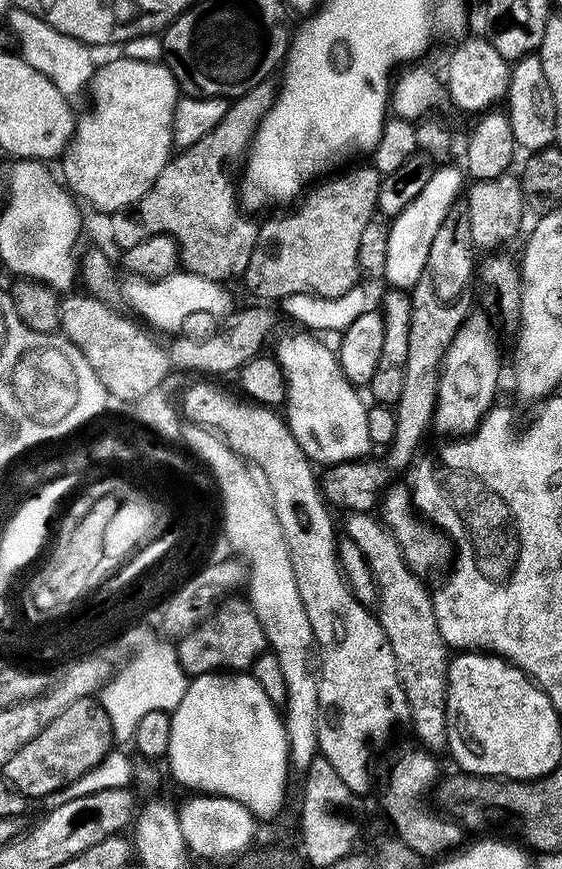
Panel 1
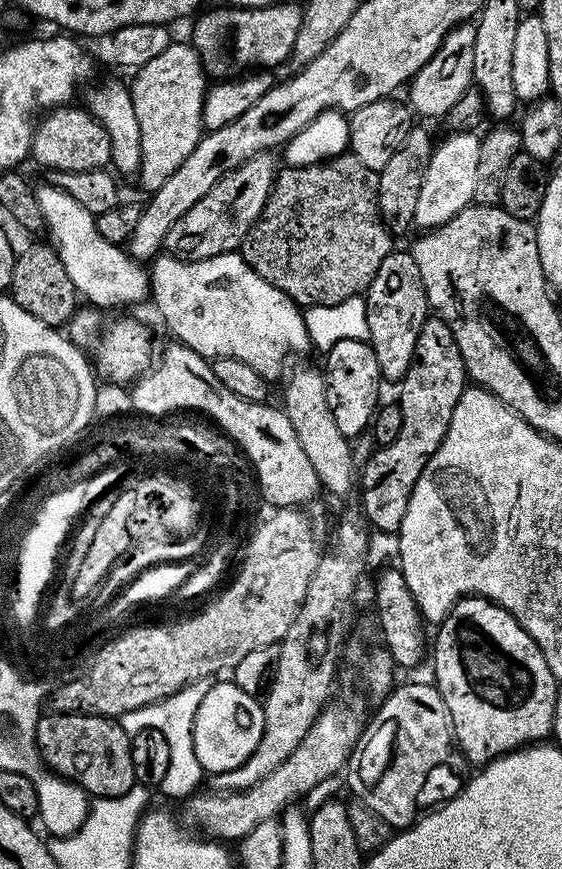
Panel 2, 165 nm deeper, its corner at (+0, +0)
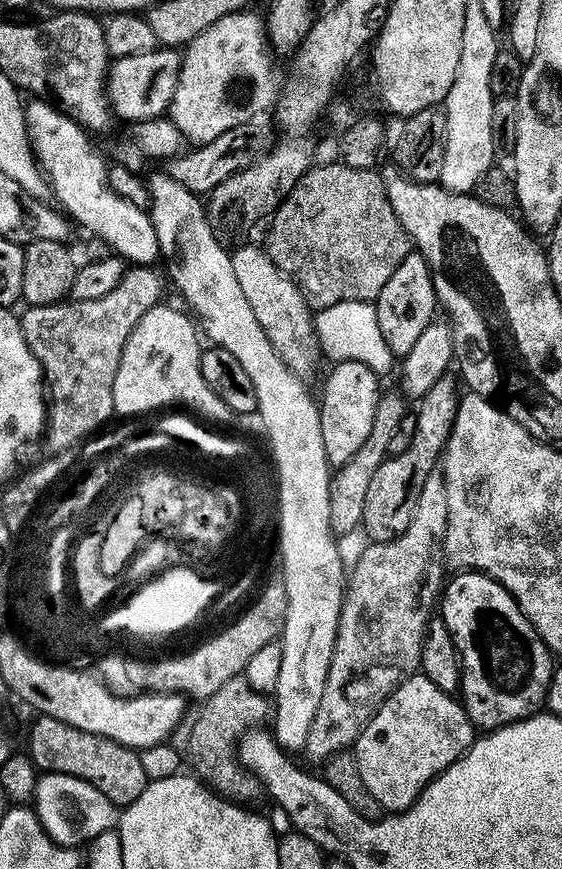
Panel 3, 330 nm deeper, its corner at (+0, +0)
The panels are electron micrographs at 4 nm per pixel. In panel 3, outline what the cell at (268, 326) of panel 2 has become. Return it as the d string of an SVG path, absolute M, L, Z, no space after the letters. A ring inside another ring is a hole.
M44 98L29 101L24 109L28 142L50 185L51 195L56 195L55 203L77 225L80 223L92 232L88 234L109 244L113 253L124 257L129 265L155 265L161 253L149 213L120 197L108 184L109 165L96 153L93 137L55 103Z

